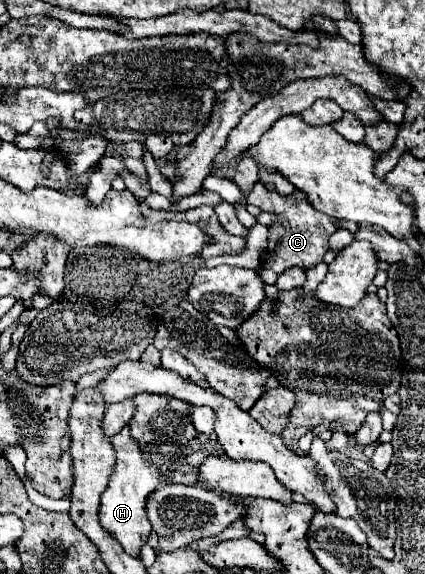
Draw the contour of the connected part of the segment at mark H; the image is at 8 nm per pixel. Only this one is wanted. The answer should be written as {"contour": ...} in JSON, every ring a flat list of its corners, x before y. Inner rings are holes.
{"contour":[[127,428,115,434,115,438,111,438,111,444,117,454,117,462,109,478,109,486,101,494,99,518,101,518,101,526,111,534,111,538,115,538,129,556,137,558,141,552,141,546,147,542,147,536,151,534,151,524,145,514,145,500,159,486,161,470,157,464,141,456,141,450,135,444,135,440,129,436]]}

